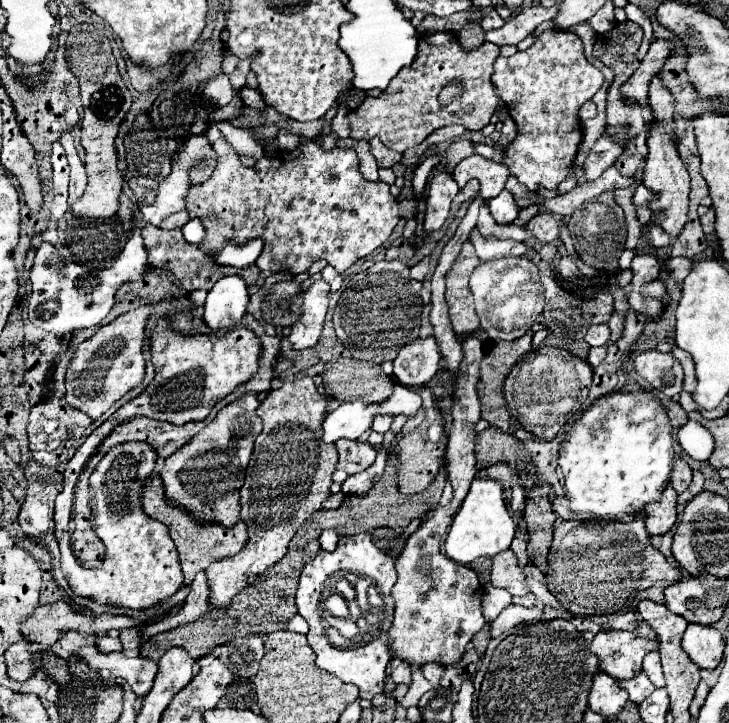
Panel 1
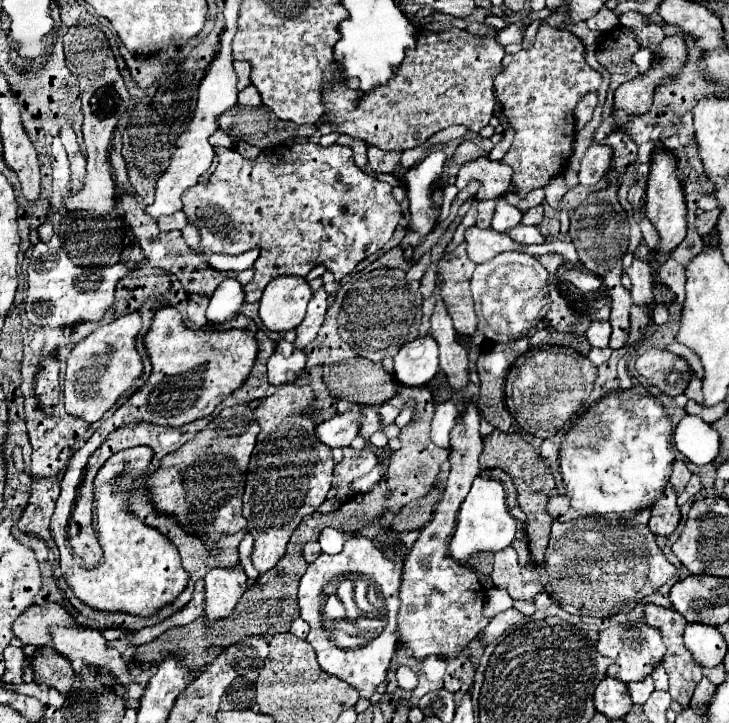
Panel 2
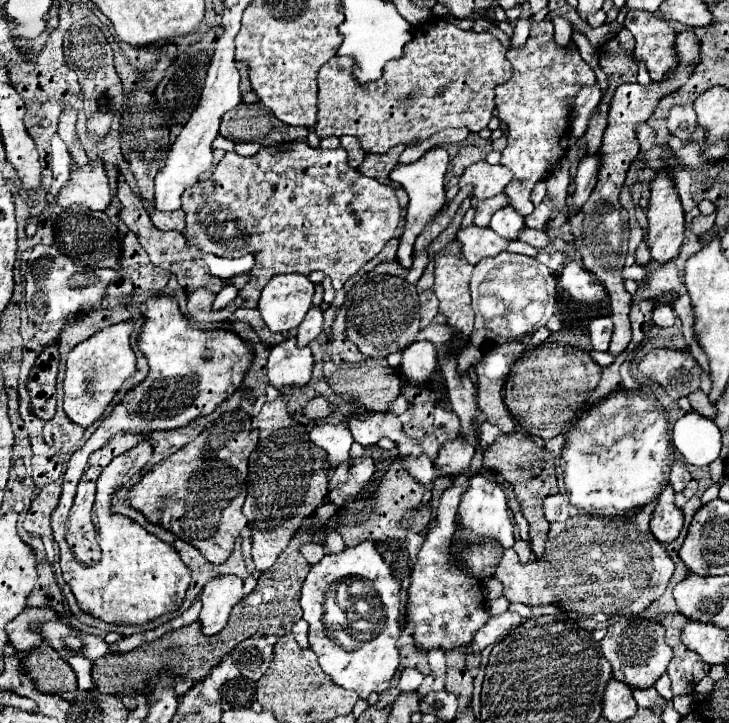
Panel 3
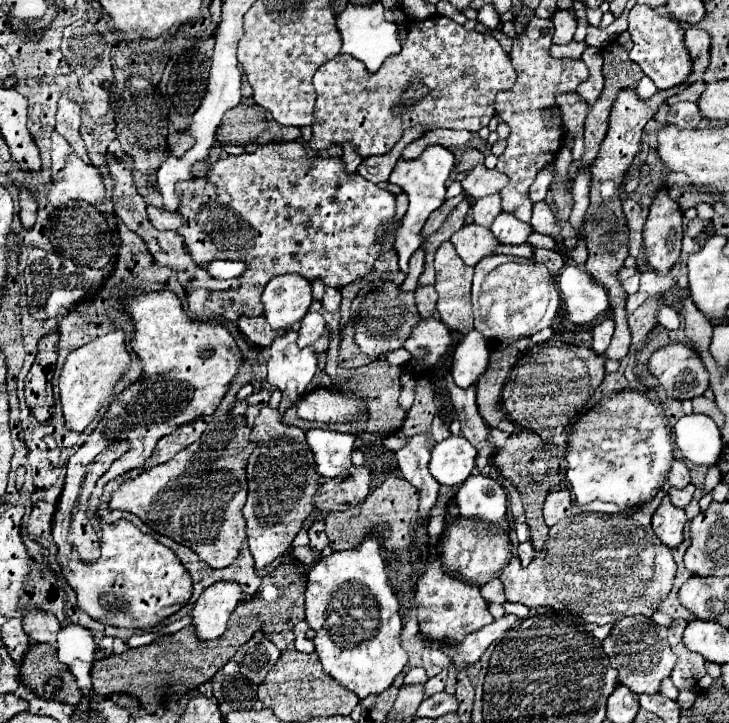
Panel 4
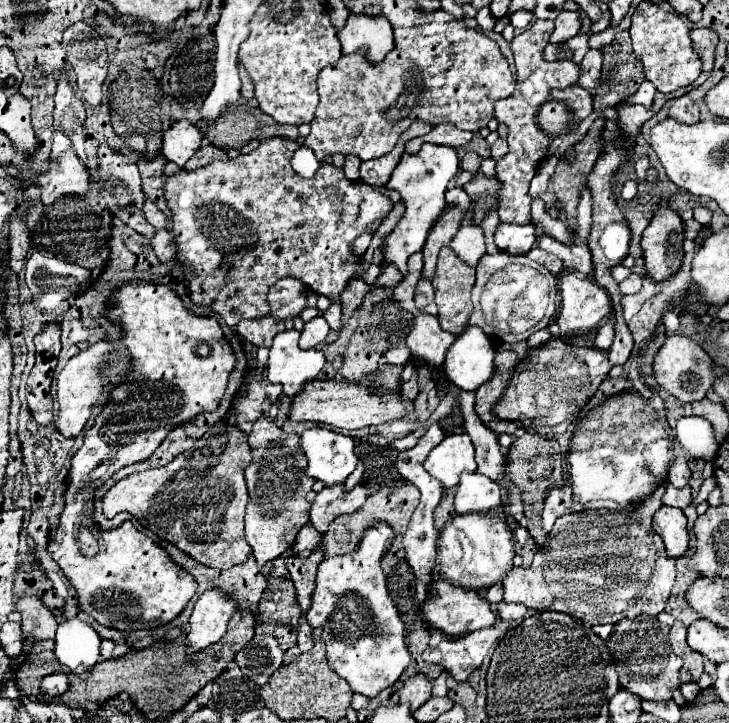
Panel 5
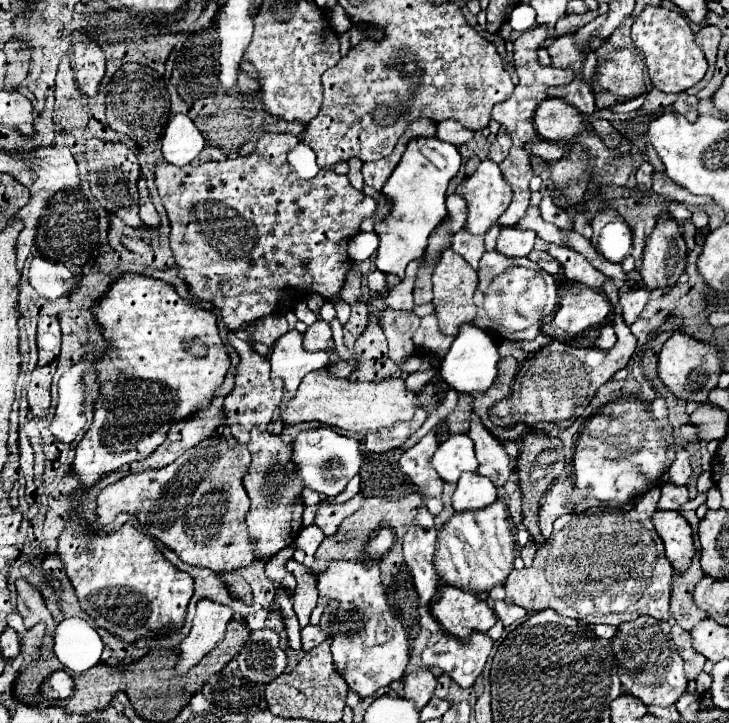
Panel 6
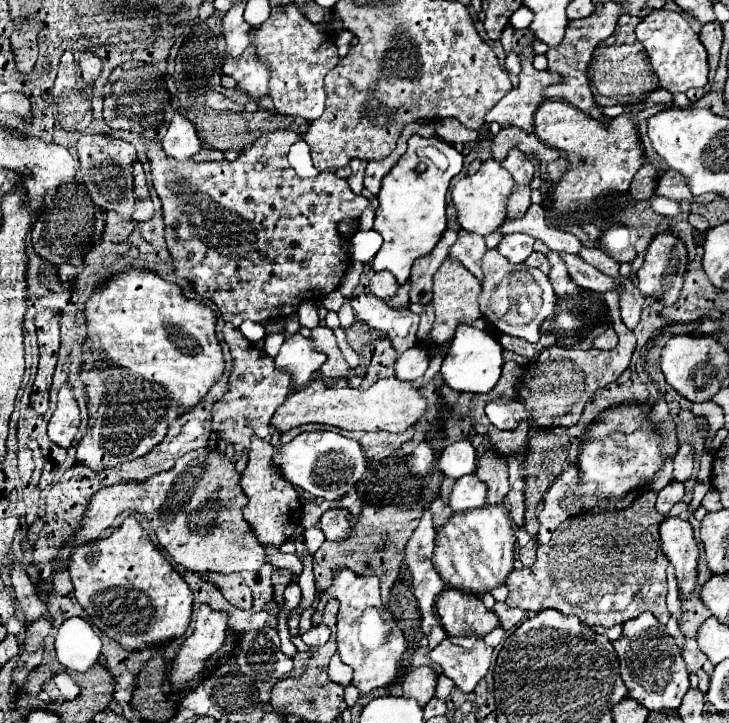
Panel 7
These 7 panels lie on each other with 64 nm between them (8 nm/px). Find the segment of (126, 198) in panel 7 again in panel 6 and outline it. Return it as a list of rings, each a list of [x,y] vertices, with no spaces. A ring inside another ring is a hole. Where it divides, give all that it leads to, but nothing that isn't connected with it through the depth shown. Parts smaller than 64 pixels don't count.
[[[92,138],[86,142],[84,148],[88,166],[90,166],[90,174],[88,174],[88,182],[92,188],[92,194],[98,198],[98,202],[112,214],[116,214],[120,220],[124,220],[128,226],[132,228],[140,228],[140,230],[148,230],[154,232],[152,228],[146,228],[146,224],[142,222],[138,210],[140,210],[140,200],[138,200],[138,180],[140,180],[140,166],[136,160],[136,154],[120,144],[120,142],[104,142],[98,138]]]

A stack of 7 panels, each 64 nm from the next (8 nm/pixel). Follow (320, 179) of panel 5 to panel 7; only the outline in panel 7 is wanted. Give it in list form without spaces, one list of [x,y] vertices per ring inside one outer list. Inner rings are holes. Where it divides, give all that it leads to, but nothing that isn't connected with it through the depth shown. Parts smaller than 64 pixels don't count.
[[[292,130],[264,134],[234,162],[174,162],[166,158],[162,144],[148,146],[154,188],[164,210],[164,238],[174,260],[174,272],[178,278],[186,278],[198,296],[212,300],[224,316],[224,322],[234,328],[244,320],[266,322],[286,316],[296,310],[302,300],[314,300],[334,292],[348,268],[343,261],[343,256],[348,256],[348,240],[338,232],[338,224],[360,218],[370,206],[368,198],[354,194],[348,182],[330,170],[310,180],[298,178],[286,154],[300,139],[301,134]]]

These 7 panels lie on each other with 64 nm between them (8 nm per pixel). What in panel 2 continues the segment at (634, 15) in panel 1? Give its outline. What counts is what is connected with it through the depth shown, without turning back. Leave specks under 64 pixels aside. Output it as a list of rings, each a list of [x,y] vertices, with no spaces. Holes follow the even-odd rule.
[[[641,48],[633,56],[634,63],[638,66],[639,72],[646,72],[651,64],[651,53],[648,48]]]

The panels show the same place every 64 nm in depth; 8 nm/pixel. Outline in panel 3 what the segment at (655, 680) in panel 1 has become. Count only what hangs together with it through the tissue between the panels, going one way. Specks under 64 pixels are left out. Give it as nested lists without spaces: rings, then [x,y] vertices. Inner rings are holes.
[[[662,674],[662,676],[660,676],[658,680],[656,680],[654,688],[658,690],[658,694],[660,694],[660,696],[664,696],[666,700],[672,700],[672,690],[670,690],[670,678],[668,678],[666,674]]]

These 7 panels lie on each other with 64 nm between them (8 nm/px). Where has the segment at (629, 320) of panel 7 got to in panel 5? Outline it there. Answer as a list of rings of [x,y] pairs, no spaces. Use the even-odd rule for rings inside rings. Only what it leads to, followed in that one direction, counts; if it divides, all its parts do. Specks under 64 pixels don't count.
[[[644,276],[644,284],[642,284],[640,292],[622,298],[622,306],[624,306],[624,318],[626,318],[626,322],[628,322],[628,320],[642,308],[642,304],[646,302],[646,284],[658,284],[658,282],[652,280],[652,278],[648,278],[648,276]]]

